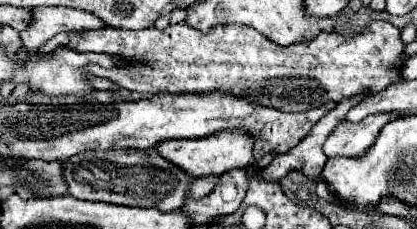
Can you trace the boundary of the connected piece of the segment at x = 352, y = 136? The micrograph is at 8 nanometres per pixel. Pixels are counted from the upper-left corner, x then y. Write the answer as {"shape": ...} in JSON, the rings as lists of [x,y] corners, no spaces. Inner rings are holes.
{"shape":[[[400,113],[368,115],[366,119],[362,119],[358,123],[342,121],[326,137],[326,141],[322,145],[322,151],[326,153],[326,157],[362,155],[370,147],[370,143],[374,143],[374,137],[378,137],[378,131],[386,125],[386,121],[398,119],[398,117],[400,117]]]}

